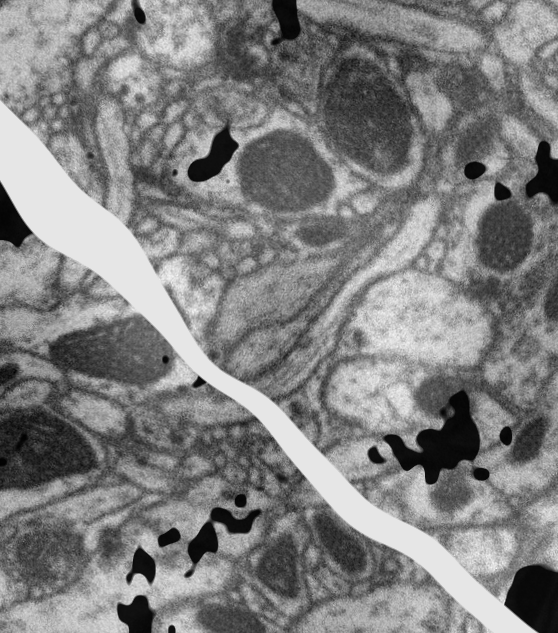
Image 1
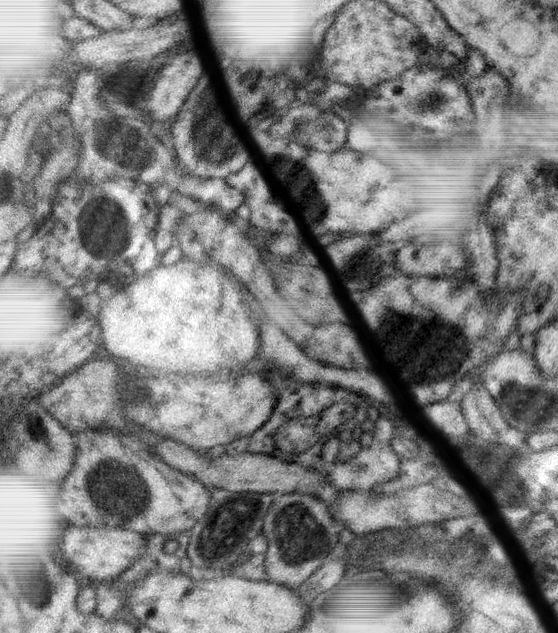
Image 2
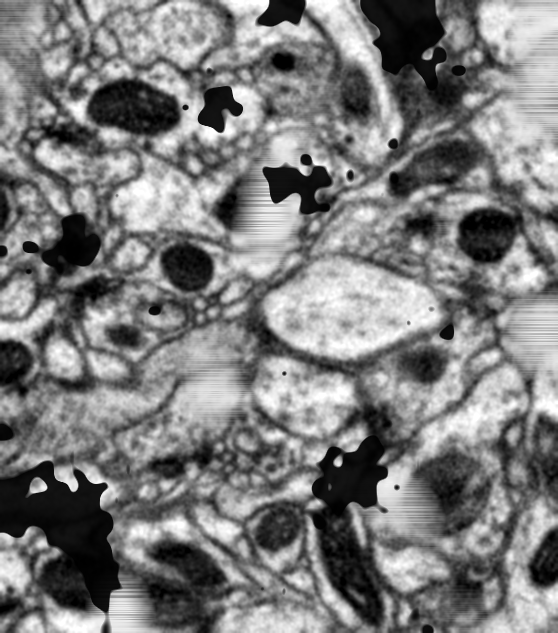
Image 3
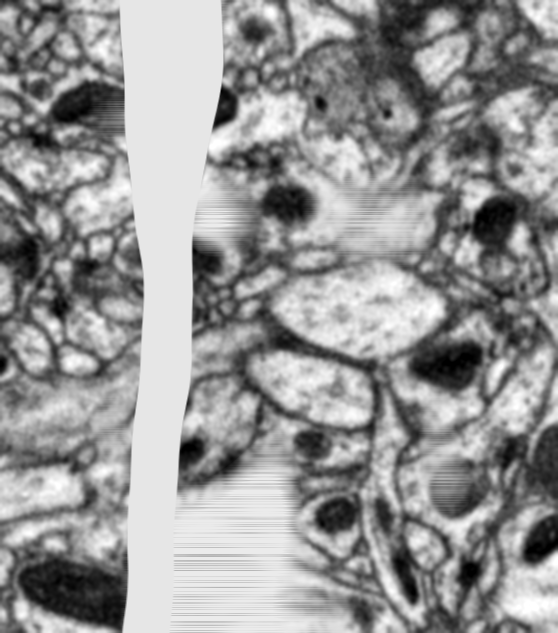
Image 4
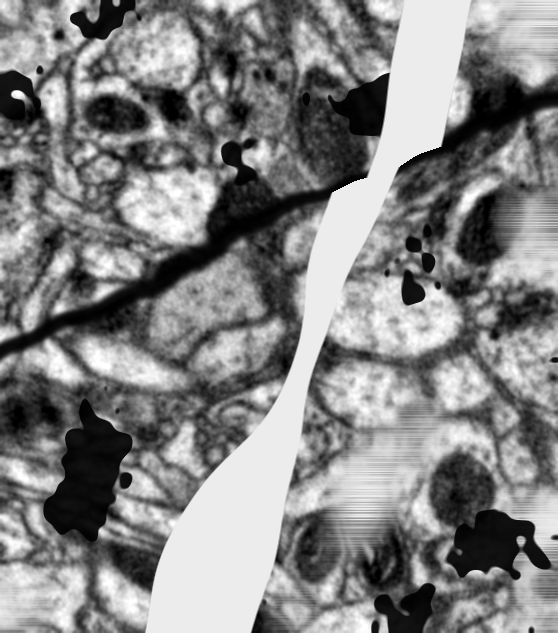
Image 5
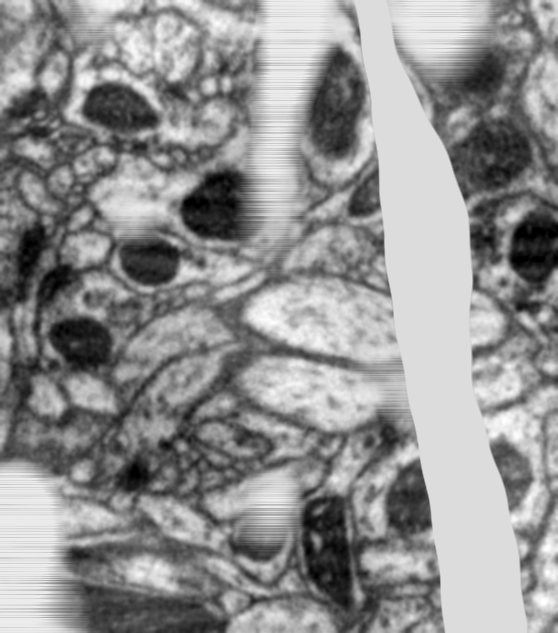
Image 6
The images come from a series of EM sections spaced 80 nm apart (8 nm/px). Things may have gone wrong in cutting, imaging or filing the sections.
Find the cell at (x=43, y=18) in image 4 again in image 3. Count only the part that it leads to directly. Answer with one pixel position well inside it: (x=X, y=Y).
(x=55, y=62)

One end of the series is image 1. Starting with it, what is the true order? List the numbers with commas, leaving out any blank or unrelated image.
1, 2, 5, 6, 3, 4

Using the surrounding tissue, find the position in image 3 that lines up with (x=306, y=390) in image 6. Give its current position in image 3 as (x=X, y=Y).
(x=305, y=398)

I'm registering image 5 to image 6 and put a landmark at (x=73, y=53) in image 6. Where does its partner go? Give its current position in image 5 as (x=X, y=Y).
(x=69, y=65)

